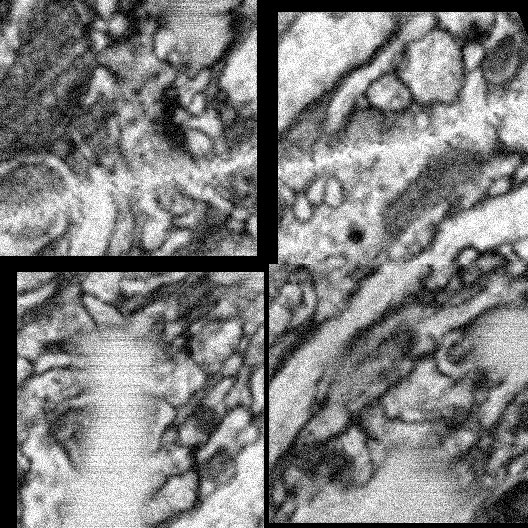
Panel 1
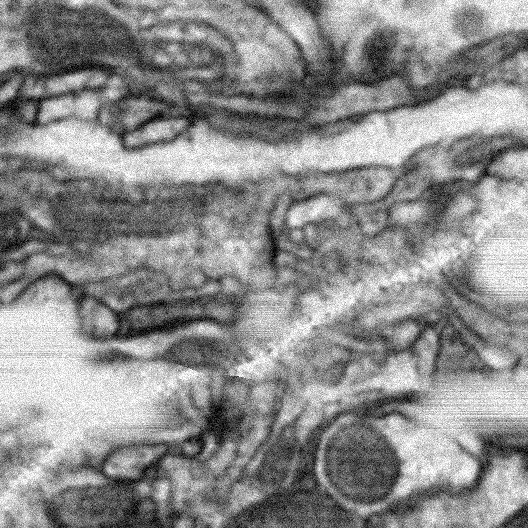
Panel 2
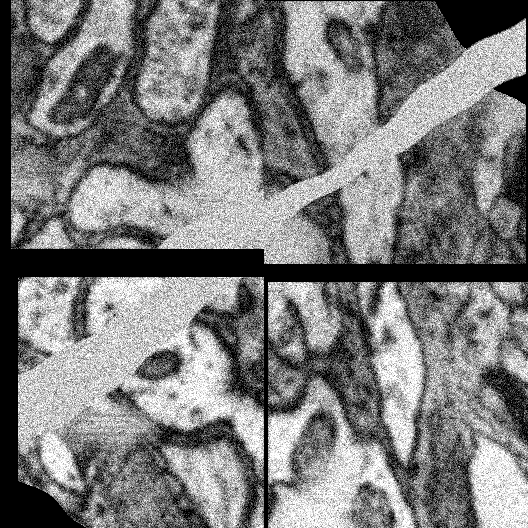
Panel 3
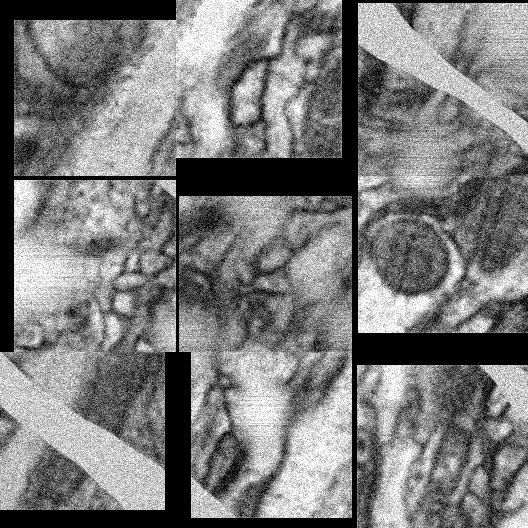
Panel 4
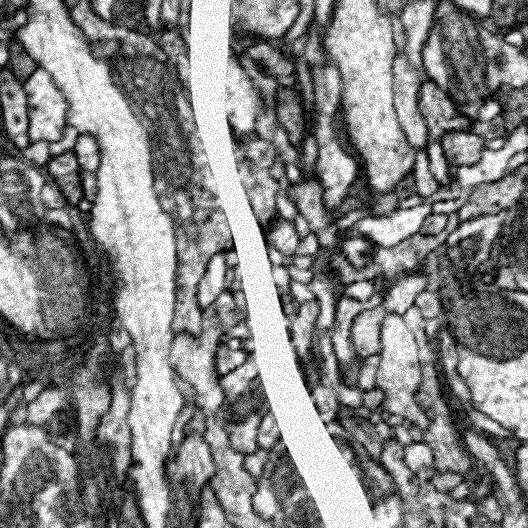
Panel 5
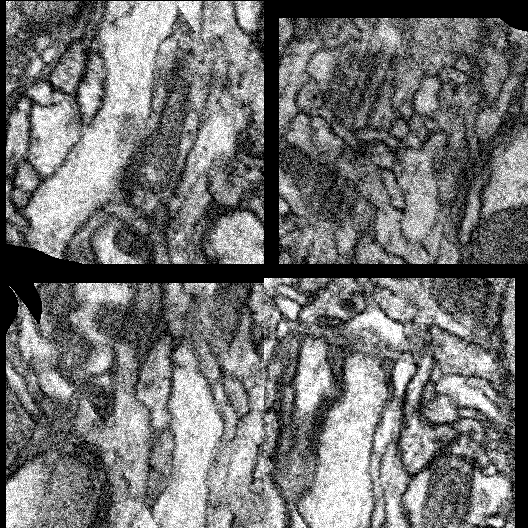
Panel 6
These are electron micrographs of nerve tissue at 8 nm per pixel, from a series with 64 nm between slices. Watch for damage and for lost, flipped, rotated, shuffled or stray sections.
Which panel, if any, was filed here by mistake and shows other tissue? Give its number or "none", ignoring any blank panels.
3

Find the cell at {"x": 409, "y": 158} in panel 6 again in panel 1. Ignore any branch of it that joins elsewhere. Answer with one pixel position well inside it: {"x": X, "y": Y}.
{"x": 90, "y": 242}

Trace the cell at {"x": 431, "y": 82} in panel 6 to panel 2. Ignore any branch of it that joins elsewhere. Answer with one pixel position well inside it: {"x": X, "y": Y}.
{"x": 496, "y": 359}

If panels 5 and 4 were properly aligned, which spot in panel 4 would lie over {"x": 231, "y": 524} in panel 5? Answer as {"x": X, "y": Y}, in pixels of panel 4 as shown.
{"x": 261, "y": 105}

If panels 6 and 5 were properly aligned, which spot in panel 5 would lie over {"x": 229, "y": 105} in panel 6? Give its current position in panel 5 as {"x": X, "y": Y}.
{"x": 252, "y": 141}

